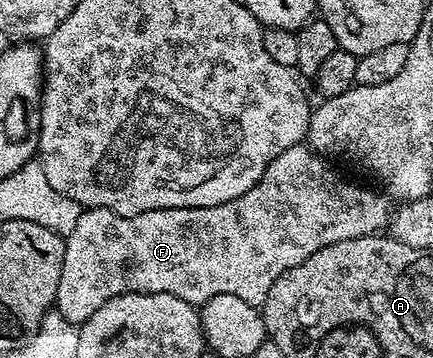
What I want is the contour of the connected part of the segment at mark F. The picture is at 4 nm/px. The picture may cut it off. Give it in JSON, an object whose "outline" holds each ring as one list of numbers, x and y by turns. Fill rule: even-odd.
{"outline":[[301,142,290,146,290,150,282,150,270,166,262,174,262,178,246,194,238,194,238,198,230,198,230,202,222,202,218,206,206,206,205,208,167,208,166,210,150,210,146,214,137,216,123,216,114,214,105,208,85,208,78,218,78,226,67,233,64,242,64,257,62,258,62,278,58,282,58,294,56,295,55,311,61,312,66,319,74,325,82,325,98,310,98,306,106,306,110,298,118,298,122,294,174,294,174,298,182,298,182,302,190,302,197,306,202,306,214,294,235,294,242,298,242,302,250,302,257,306,263,306,266,302,266,294,270,294,270,286,278,282,278,278,286,270,298,266,298,262,306,262,310,254,318,254,322,246,330,246,334,242,342,242,346,238,362,238,379,233,387,225,390,219,390,200,383,191,375,187,363,188,360,184,355,184,352,180,343,180,334,169,331,163,326,162,325,157,318,152,313,152,307,143]]}

